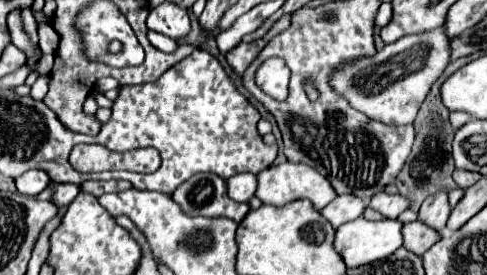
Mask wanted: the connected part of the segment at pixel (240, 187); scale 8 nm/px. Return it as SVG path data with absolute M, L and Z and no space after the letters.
M239 173L227 179L229 197L235 201L249 201L255 195L255 189L257 189L257 175Z

